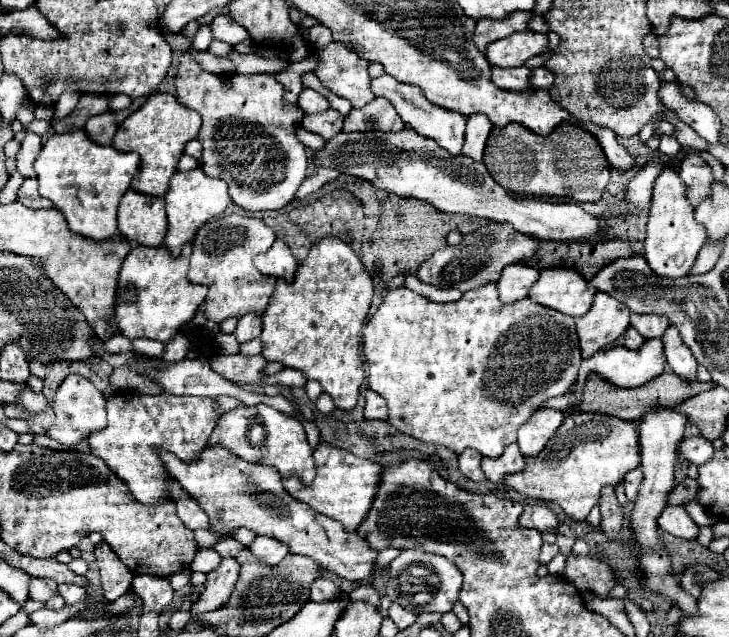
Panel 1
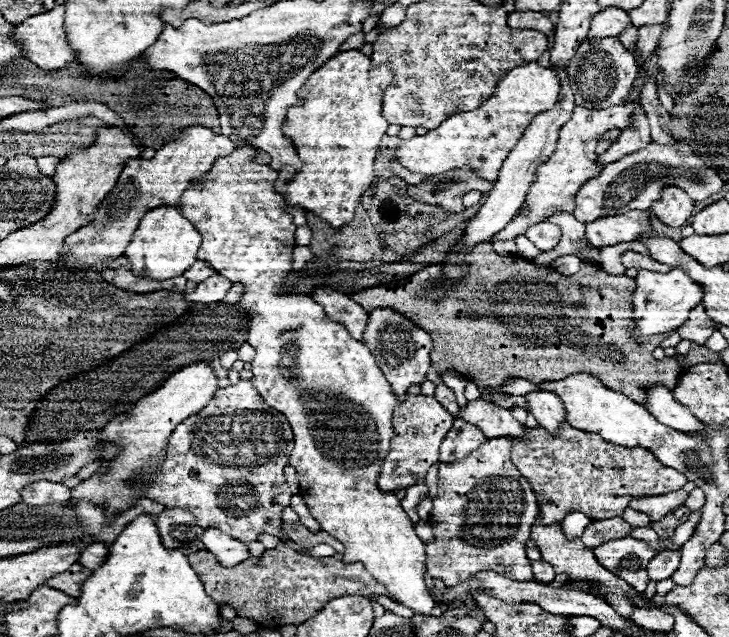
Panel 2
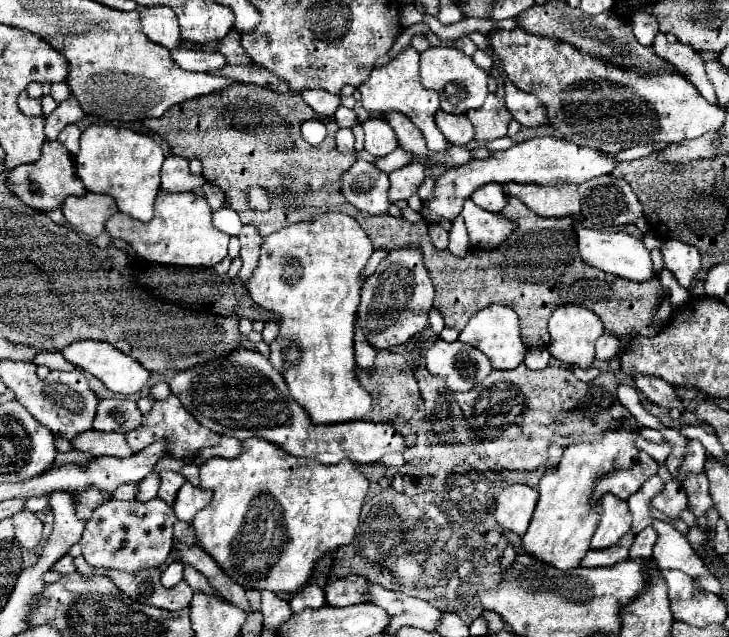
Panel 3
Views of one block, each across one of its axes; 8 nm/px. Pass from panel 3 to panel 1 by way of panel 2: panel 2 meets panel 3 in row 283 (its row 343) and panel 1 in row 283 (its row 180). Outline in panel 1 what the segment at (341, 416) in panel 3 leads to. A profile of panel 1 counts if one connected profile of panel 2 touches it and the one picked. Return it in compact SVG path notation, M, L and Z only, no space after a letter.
M240 214L210 220L198 230L190 256L188 280L208 286L208 296L204 304L208 320L220 326L230 316L240 318L248 312L262 314L266 310L268 300L274 292L276 278L258 272L252 260L256 254L266 252L274 244L274 240L276 234L270 226L266 226L258 218L248 218Z

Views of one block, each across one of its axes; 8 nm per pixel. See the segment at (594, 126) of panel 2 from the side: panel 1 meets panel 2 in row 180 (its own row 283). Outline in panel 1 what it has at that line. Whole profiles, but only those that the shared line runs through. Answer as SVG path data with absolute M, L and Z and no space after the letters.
M542 270L528 298L568 316L584 316L594 302L594 294L596 290L590 290L586 278L578 278L574 270Z

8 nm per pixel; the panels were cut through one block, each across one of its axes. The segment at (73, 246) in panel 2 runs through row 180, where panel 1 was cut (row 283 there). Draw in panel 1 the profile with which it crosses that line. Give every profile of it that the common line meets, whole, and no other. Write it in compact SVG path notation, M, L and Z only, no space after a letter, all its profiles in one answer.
M186 244L178 258L170 256L166 246L148 248L136 246L126 256L116 288L116 312L114 330L130 340L150 338L158 342L172 340L180 328L190 322L204 302L208 290L202 284L190 284L188 280L188 260L192 254L192 244Z

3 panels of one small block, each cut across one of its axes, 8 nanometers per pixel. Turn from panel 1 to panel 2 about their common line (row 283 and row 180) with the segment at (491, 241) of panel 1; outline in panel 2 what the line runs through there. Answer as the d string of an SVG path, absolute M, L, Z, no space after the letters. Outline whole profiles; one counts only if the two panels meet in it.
M454 168L446 174L436 174L424 180L422 184L408 186L408 194L416 200L422 200L426 204L442 206L448 212L462 212L462 196L470 190L490 192L496 182L482 180L472 168Z

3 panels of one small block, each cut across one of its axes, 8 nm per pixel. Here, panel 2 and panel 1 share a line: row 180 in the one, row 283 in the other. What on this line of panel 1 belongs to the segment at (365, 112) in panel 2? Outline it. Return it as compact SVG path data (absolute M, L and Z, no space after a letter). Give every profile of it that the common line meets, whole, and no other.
M322 238L322 242L316 242L310 248L306 262L298 266L292 282L276 282L276 290L268 302L266 312L262 314L262 356L268 362L280 362L284 368L300 370L306 380L320 382L322 390L332 396L338 410L352 410L358 402L358 392L366 374L360 346L372 294L372 276L364 270L354 250L350 250L350 246L346 246L346 242L340 238Z

